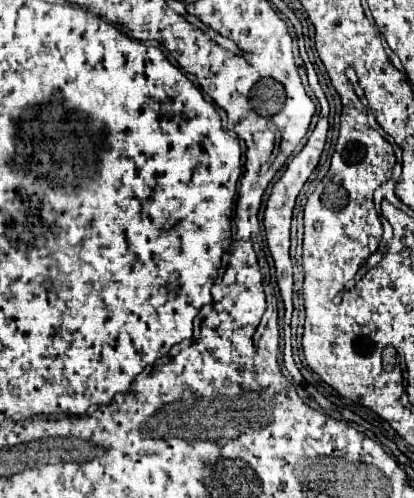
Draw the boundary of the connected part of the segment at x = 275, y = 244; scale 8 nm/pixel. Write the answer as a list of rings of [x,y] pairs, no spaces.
[[[327,99],[319,101],[321,103],[321,119],[317,121],[313,133],[309,135],[305,147],[289,161],[285,173],[281,175],[281,179],[273,185],[273,191],[267,199],[267,205],[265,205],[265,213],[263,213],[263,225],[265,225],[265,239],[267,239],[267,245],[269,245],[269,251],[271,251],[271,257],[275,261],[275,275],[277,275],[277,285],[279,285],[279,291],[281,291],[281,297],[283,297],[283,303],[285,308],[285,315],[283,317],[283,365],[285,369],[293,375],[293,379],[297,383],[303,381],[299,369],[295,367],[295,361],[291,357],[291,318],[293,313],[293,303],[291,302],[291,295],[293,294],[293,275],[291,275],[291,259],[289,259],[289,225],[291,225],[291,213],[293,213],[293,207],[295,207],[295,199],[301,191],[301,187],[305,185],[305,181],[309,179],[309,175],[315,171],[317,163],[319,163],[319,157],[321,157],[321,151],[325,147],[325,139],[327,139],[327,115],[329,115],[329,105],[327,105]]]

